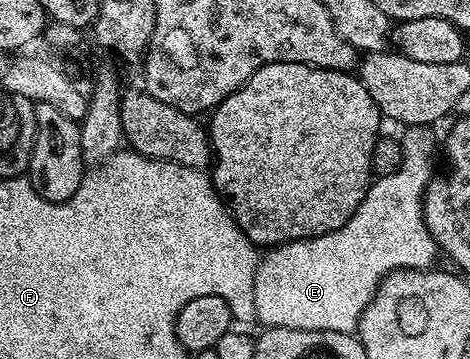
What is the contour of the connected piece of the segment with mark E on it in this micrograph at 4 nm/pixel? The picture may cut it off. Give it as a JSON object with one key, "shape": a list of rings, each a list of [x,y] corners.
{"shape":[[[409,126],[403,131],[404,138],[399,139],[400,147],[404,153],[402,164],[390,176],[379,176],[373,181],[372,185],[368,187],[362,204],[358,204],[354,216],[350,216],[350,220],[346,220],[346,224],[342,224],[342,228],[338,228],[334,232],[326,232],[322,236],[300,238],[297,242],[283,242],[281,246],[271,247],[261,257],[260,265],[256,268],[256,279],[254,280],[254,304],[256,305],[254,318],[255,321],[261,322],[261,327],[281,326],[282,328],[294,328],[295,330],[333,330],[334,332],[351,334],[359,327],[360,317],[363,316],[364,309],[372,303],[376,289],[380,287],[381,280],[387,274],[391,274],[394,270],[427,270],[435,263],[432,261],[435,260],[436,254],[438,258],[438,247],[424,223],[424,190],[434,177],[432,157],[435,156],[436,152],[438,154],[438,142],[436,146],[436,138],[431,134],[432,132],[427,126]]]}

